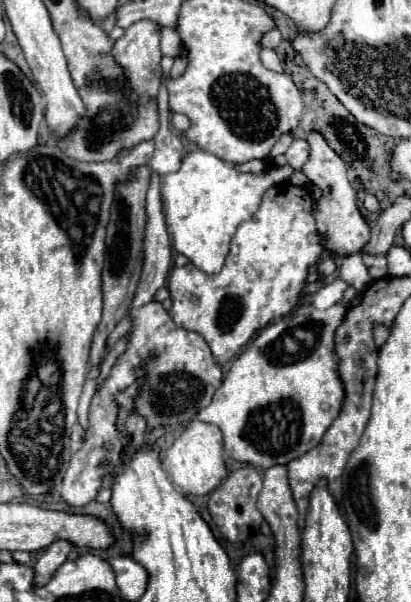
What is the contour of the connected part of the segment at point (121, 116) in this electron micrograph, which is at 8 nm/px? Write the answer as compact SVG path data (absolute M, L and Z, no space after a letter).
M143 19L125 29L125 35L115 41L113 57L123 65L127 75L125 91L111 91L105 83L79 89L87 107L85 119L77 123L77 129L65 139L59 139L59 147L79 161L111 161L119 151L135 147L141 141L153 139L159 129L157 119L157 89L161 85L161 51L159 51L159 25Z

